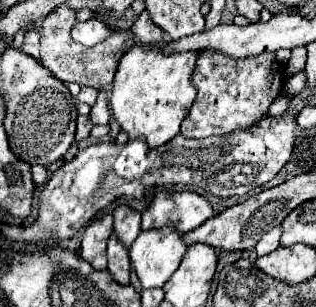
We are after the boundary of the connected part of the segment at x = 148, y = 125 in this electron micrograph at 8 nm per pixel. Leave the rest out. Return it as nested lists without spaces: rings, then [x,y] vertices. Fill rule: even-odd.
[[[157,44],[133,46],[129,52],[125,52],[111,88],[109,108],[121,130],[131,140],[145,138],[149,148],[155,148],[179,134],[179,126],[187,118],[187,112],[191,110],[197,94],[191,84],[195,58],[197,52],[165,56]]]

